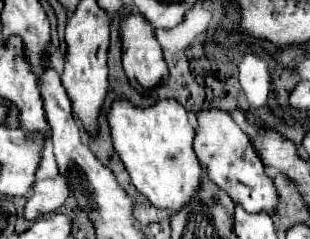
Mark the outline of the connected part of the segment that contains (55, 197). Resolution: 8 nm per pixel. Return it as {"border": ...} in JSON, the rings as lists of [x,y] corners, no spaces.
{"border":[[[59,176],[57,180],[35,182],[31,196],[27,198],[23,218],[33,222],[45,214],[51,214],[67,200],[67,196],[69,196],[69,188],[63,176]]]}

